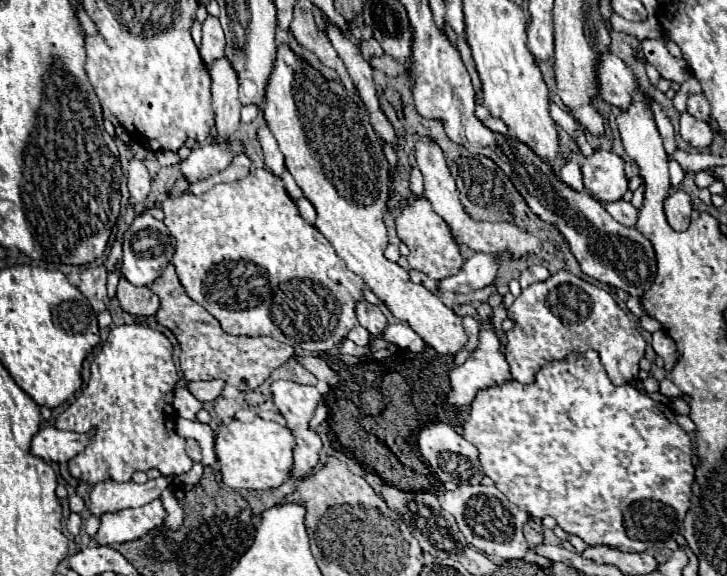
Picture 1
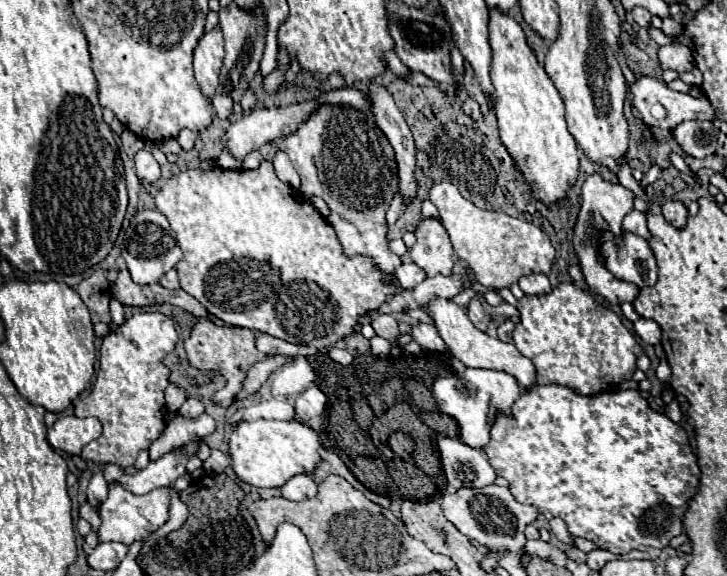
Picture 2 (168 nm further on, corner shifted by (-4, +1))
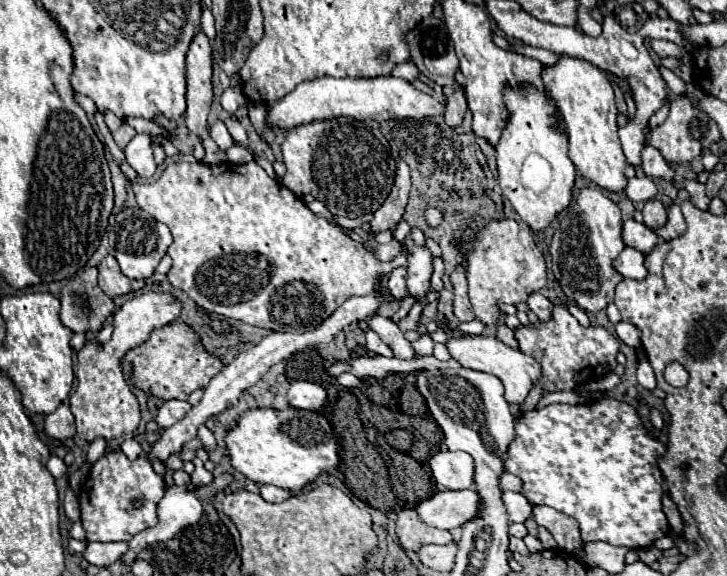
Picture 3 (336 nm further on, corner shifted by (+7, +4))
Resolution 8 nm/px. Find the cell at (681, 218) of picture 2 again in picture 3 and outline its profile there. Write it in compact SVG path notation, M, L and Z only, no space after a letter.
M660 200L644 202L642 216L644 216L644 226L650 228L650 230L656 230L656 228L666 224L666 208L662 206Z

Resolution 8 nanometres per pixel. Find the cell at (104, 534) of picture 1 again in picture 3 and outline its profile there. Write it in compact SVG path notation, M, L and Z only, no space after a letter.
M120 450L102 456L92 466L78 494L82 510L80 520L86 530L86 538L94 542L128 542L138 532L156 526L156 504L160 502L164 490L164 478L152 470L146 458L138 456L136 460L128 460Z

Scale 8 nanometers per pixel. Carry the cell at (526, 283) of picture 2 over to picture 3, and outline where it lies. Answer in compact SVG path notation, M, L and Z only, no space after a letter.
M540 292L530 294L528 306L530 306L530 310L540 318L540 322L550 320L550 316L552 316L552 302L550 302L544 294L540 294Z

